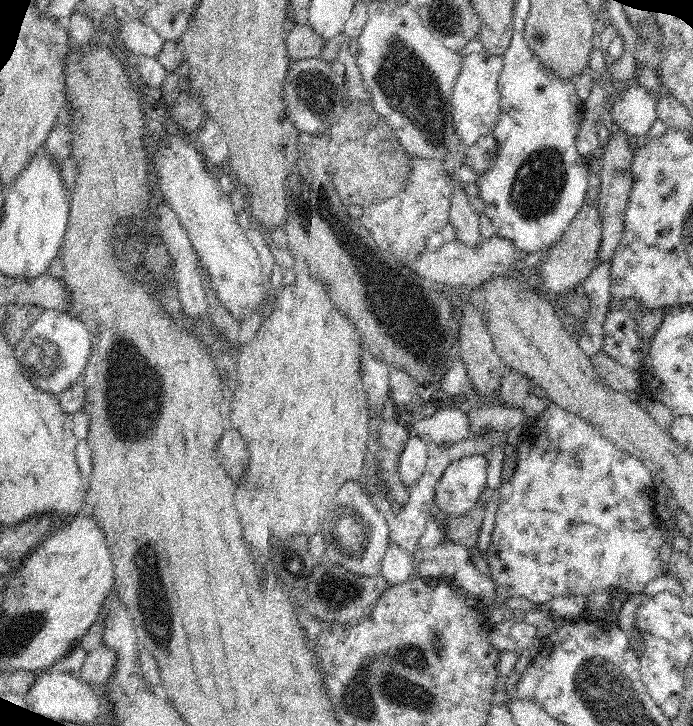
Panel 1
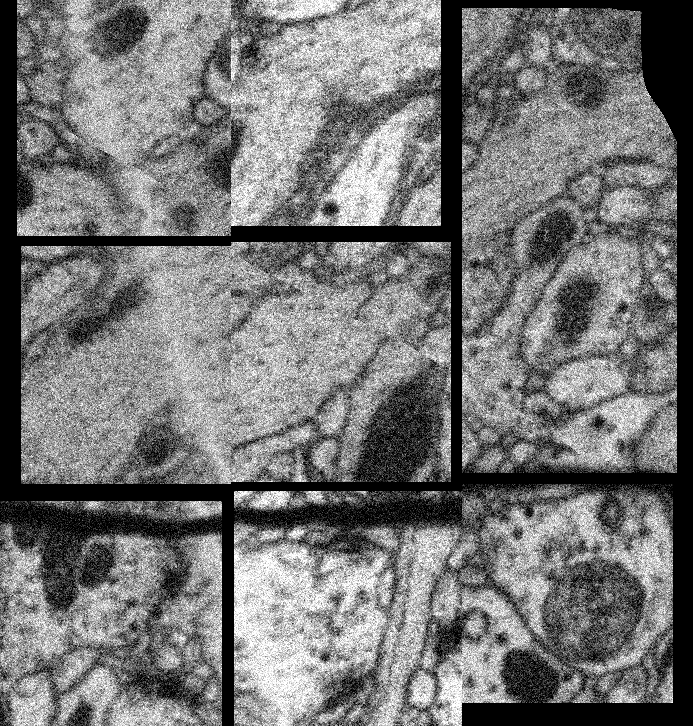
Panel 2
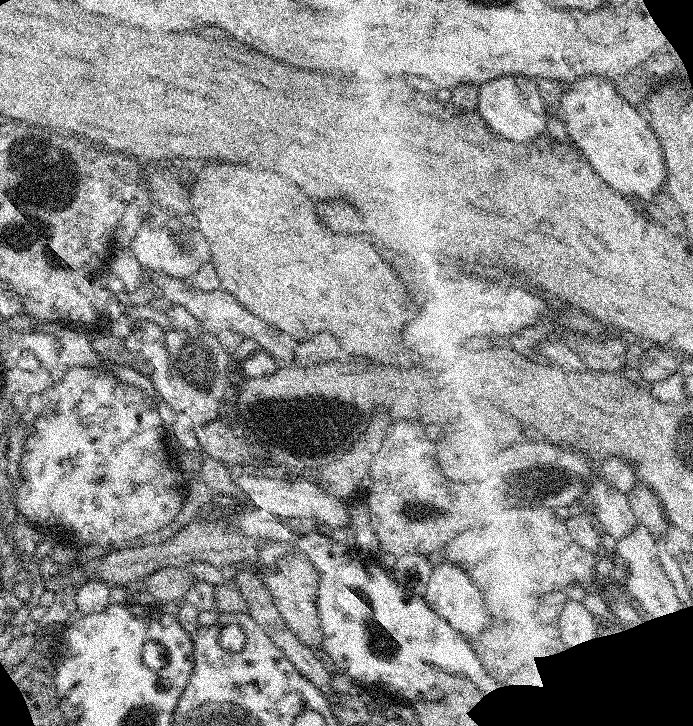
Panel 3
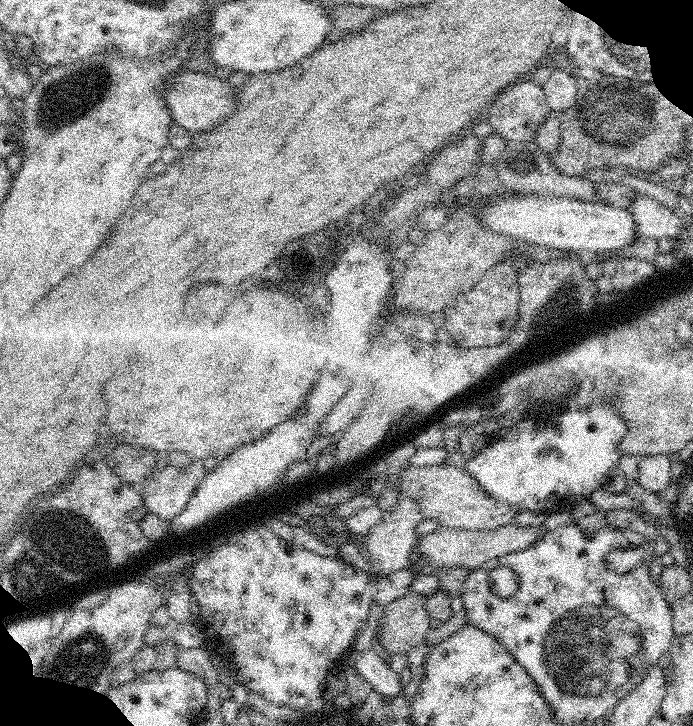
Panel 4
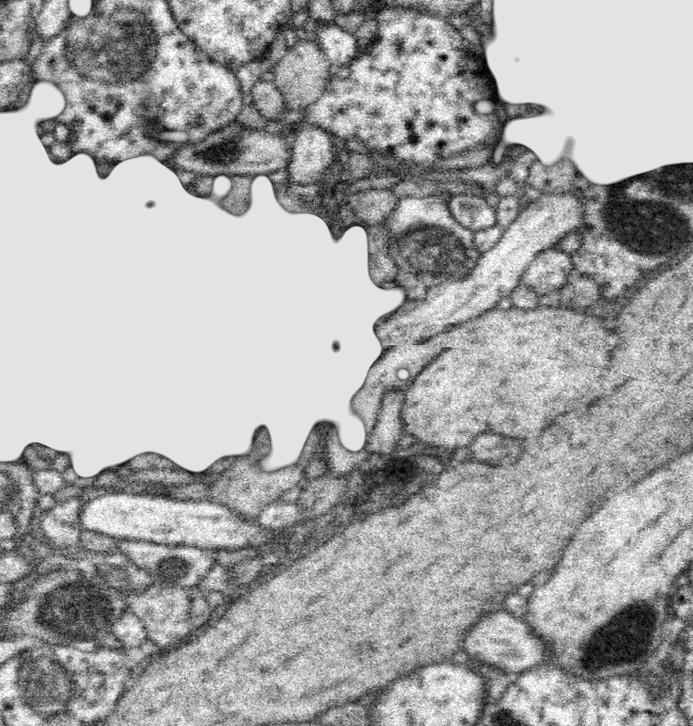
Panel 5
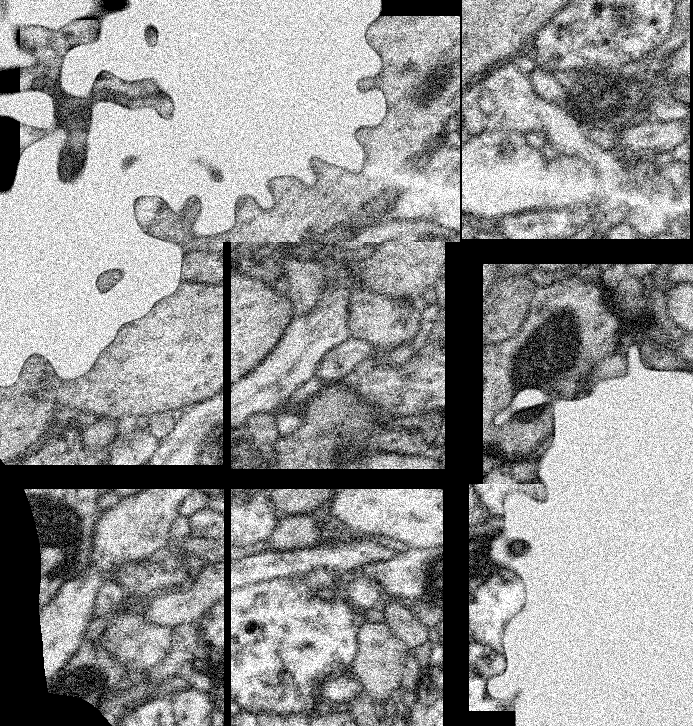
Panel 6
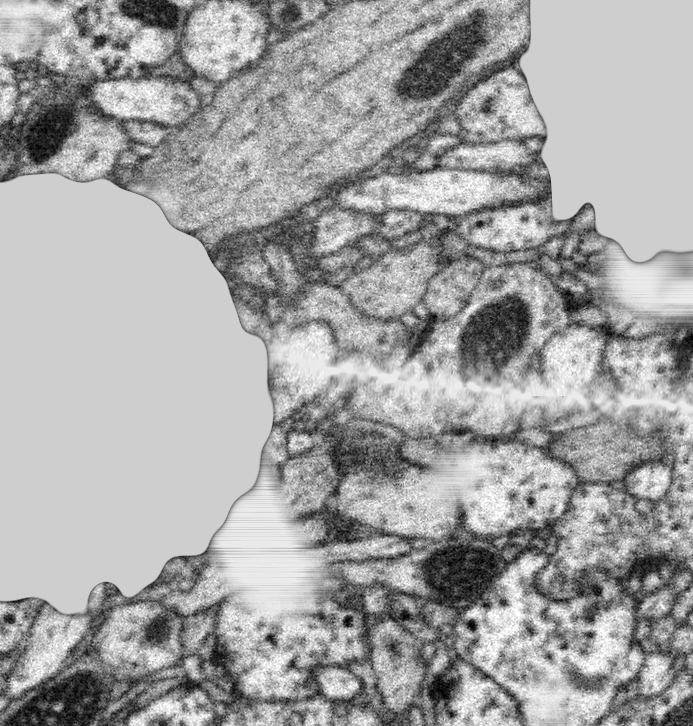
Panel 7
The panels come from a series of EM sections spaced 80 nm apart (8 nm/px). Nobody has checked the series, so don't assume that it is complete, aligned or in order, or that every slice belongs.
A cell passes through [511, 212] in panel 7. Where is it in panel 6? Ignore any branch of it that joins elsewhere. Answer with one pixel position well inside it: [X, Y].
[533, 228]

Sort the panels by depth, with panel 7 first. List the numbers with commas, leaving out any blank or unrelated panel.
7, 6, 5, 4, 3, 2, 1

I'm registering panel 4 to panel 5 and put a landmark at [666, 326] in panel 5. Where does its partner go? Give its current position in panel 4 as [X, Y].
[34, 435]

